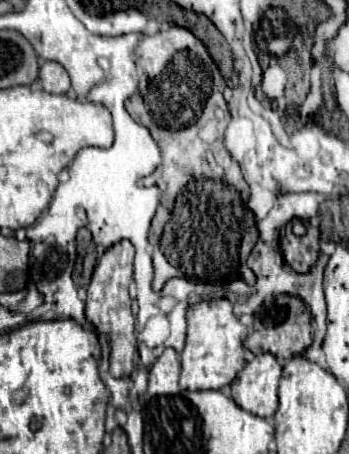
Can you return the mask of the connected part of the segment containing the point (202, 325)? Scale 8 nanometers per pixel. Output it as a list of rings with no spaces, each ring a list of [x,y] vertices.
[[[228,299],[202,301],[188,309],[186,319],[188,319],[188,335],[186,347],[180,355],[182,361],[180,387],[188,391],[202,391],[202,389],[222,389],[230,385],[246,365],[242,341],[248,335],[248,329],[232,313],[232,303]]]

